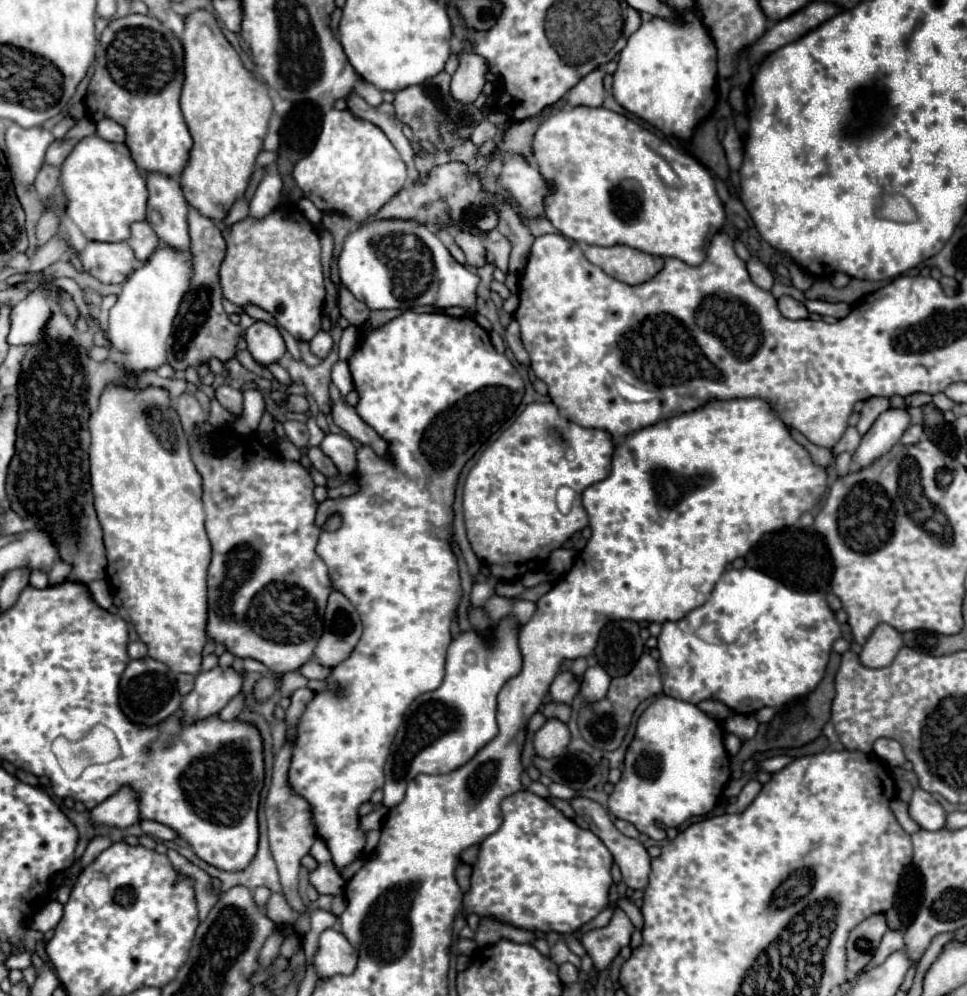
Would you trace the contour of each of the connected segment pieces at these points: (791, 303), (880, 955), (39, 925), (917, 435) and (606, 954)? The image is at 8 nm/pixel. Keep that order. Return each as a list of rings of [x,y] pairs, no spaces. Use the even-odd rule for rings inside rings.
[[[780,297],[778,299],[778,309],[786,319],[794,319],[796,321],[796,319],[806,319],[808,317],[806,307],[800,301],[792,299],[792,297]]]
[[[888,929],[886,935],[882,937],[880,947],[876,949],[876,955],[872,957],[872,963],[868,963],[868,967],[864,967],[864,971],[872,969],[872,967],[878,967],[880,963],[884,963],[884,959],[886,959],[888,955],[892,955],[894,951],[898,951],[898,949],[902,949],[902,947],[904,947],[904,943],[902,943],[902,933]]]
[[[52,901],[30,921],[30,927],[46,933],[58,925],[60,917],[62,917],[62,905],[58,901]]]
[[[910,425],[910,427],[906,429],[906,433],[902,435],[900,443],[904,443],[904,445],[914,445],[914,443],[918,443],[918,441],[922,439],[922,435],[924,435],[922,425]]]
[[[616,907],[606,927],[592,929],[582,937],[582,945],[592,957],[598,975],[612,963],[612,959],[620,953],[620,949],[630,943],[632,931],[634,931],[632,921],[620,907]]]

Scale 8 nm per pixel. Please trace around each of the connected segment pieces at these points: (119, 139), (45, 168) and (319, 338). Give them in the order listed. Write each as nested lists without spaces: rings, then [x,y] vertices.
[[[112,119],[98,121],[96,123],[96,135],[106,139],[106,141],[112,141],[112,143],[124,143],[124,129]]]
[[[42,165],[36,181],[34,181],[34,187],[36,187],[36,193],[40,195],[40,199],[48,199],[48,195],[54,195],[56,193],[56,187],[58,187],[58,179],[60,179],[60,169],[58,167],[52,167],[52,165]]]
[[[318,331],[316,337],[310,341],[310,351],[312,351],[316,357],[324,359],[324,357],[328,355],[328,351],[332,349],[332,345],[334,345],[334,341],[332,341],[330,333],[326,333],[326,331]]]

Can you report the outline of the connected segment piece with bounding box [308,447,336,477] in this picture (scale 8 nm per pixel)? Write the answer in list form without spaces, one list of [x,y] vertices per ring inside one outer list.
[[[310,447],[310,449],[308,449],[308,457],[310,457],[312,465],[314,465],[322,475],[326,475],[326,477],[336,475],[336,467],[334,467],[334,463],[322,453],[320,447]]]

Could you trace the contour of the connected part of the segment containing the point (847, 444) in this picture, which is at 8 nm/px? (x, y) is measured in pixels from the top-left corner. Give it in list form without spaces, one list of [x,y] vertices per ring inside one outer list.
[[[848,427],[847,430],[844,433],[844,436],[839,440],[839,442],[836,444],[836,446],[833,448],[833,454],[834,458],[836,458],[841,452],[841,447],[845,451],[852,452],[852,443],[856,442],[858,440],[858,437],[856,435],[857,430],[854,427]]]

